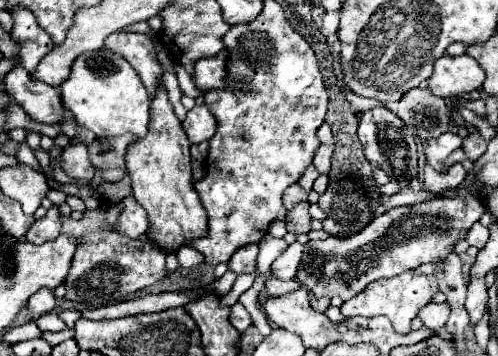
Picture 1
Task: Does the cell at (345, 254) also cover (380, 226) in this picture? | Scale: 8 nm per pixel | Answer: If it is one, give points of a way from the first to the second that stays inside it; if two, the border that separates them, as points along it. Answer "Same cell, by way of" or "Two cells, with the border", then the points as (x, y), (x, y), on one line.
Same cell, by way of (344, 253)

